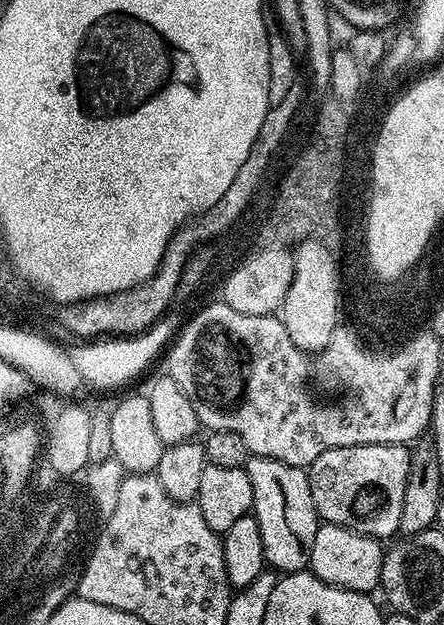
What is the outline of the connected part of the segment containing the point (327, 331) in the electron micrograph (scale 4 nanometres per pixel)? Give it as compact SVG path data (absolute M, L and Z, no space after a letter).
M315 244L300 248L298 254L297 283L288 286L288 294L280 309L280 319L288 338L307 354L317 354L328 346L333 338L334 311L337 309L338 290L334 263L330 256Z

